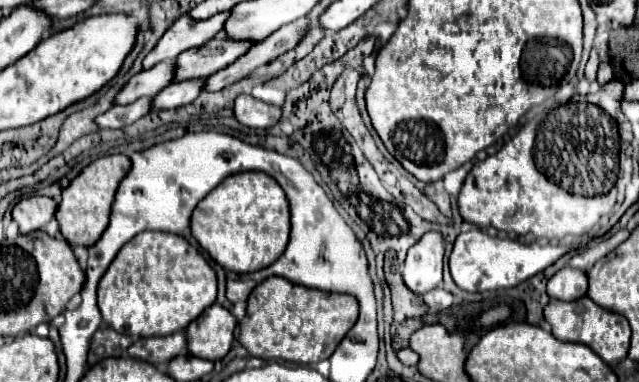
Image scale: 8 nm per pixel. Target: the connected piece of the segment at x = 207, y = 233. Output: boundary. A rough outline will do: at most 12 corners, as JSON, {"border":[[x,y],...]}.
{"border":[[261,171],[233,173],[191,233],[235,273],[287,247],[289,203]]}

